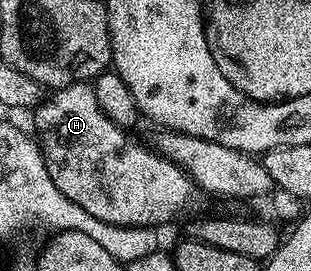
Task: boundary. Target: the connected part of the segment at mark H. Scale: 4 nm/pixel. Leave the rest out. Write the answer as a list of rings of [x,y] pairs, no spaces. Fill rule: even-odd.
[[[71,82],[69,86],[53,89],[35,107],[35,114],[36,130],[40,133],[38,145],[44,156],[46,171],[55,187],[63,196],[69,197],[86,212],[90,212],[91,216],[108,225],[163,228],[167,222],[194,209],[196,201],[202,197],[201,191],[185,170],[163,158],[145,143],[144,147],[142,143],[128,138],[129,131],[125,127],[114,124],[114,120],[106,117],[102,108],[98,108],[98,100],[88,82]]]

